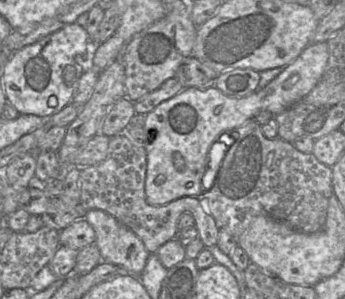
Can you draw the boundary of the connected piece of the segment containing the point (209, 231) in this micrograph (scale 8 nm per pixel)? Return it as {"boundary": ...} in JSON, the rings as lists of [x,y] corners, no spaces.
{"boundary":[[[128,135],[110,137],[106,159],[80,171],[80,204],[86,211],[99,209],[113,216],[119,223],[130,229],[144,244],[146,250],[156,253],[167,241],[174,239],[177,222],[181,214],[189,212],[195,220],[198,237],[206,248],[217,245],[219,229],[215,220],[197,197],[182,197],[165,205],[150,205],[146,201],[145,177],[147,155],[143,146],[133,144]]]}

